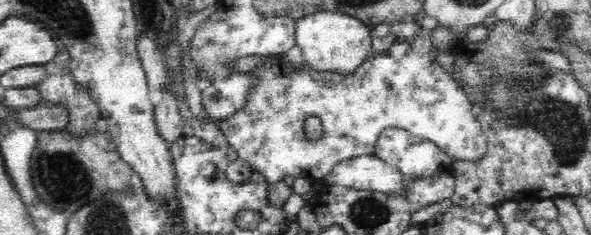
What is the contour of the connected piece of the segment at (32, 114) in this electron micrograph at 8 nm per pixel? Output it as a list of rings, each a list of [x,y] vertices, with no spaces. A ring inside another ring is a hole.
[[[42,100],[36,107],[16,111],[16,119],[35,131],[60,130],[70,124],[70,109]]]

